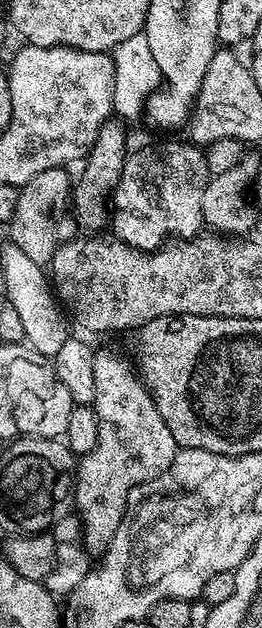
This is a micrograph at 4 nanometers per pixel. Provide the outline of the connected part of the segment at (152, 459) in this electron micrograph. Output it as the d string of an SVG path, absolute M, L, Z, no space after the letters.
M98 351L95 355L94 400L91 407L99 418L99 442L95 450L76 461L75 508L81 517L85 551L90 554L103 554L108 550L111 538L115 538L119 522L123 522L127 498L133 487L145 483L146 480L154 480L163 470L167 470L167 466L171 466L171 462L177 457L179 449L138 369L134 365L132 368L117 352Z

